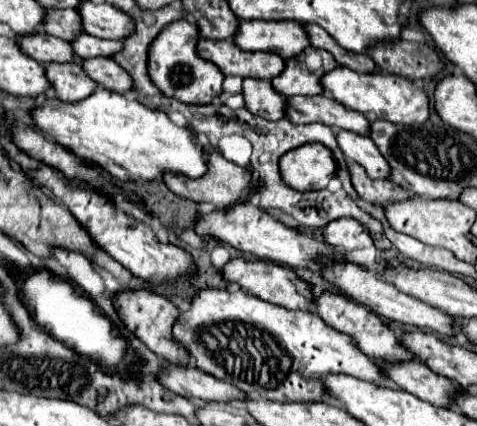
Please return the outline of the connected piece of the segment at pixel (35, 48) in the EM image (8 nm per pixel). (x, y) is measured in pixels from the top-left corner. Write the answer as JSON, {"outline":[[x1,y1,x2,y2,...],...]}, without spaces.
{"outline":[[44,31,36,33,36,37,20,37,18,39,22,51,36,59,40,65,46,63,74,63,76,53,68,41,60,41]]}

